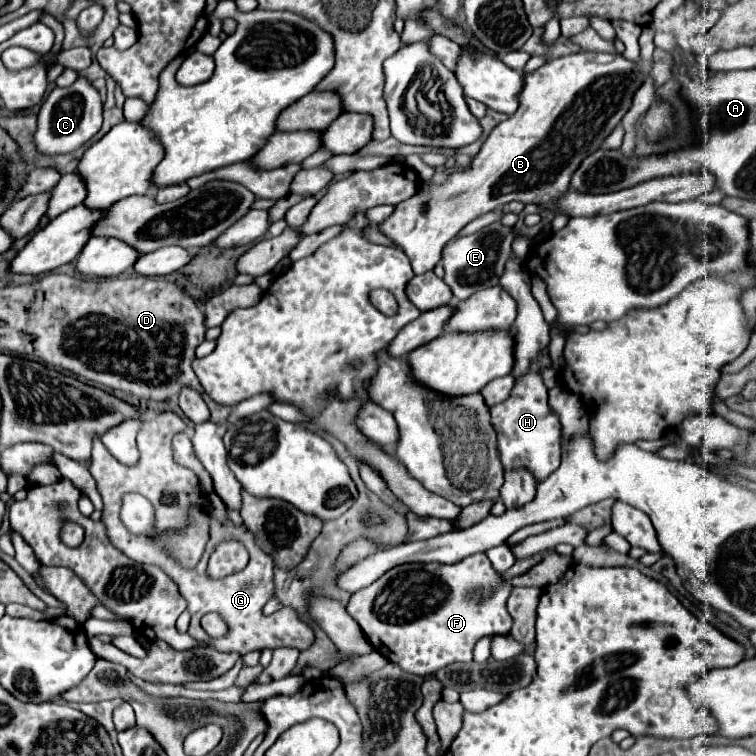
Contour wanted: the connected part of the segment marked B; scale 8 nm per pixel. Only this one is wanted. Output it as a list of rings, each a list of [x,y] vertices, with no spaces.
[[[642,28],[642,60],[638,64],[622,64],[624,56],[600,52],[580,52],[546,62],[542,68],[528,76],[528,82],[524,84],[524,90],[520,94],[520,108],[516,110],[516,114],[492,130],[470,166],[462,172],[450,174],[445,182],[432,183],[432,186],[424,188],[420,194],[400,202],[396,210],[382,224],[378,224],[380,232],[404,250],[404,254],[410,258],[414,274],[424,274],[428,270],[434,270],[434,266],[440,262],[442,248],[446,246],[446,242],[450,242],[474,218],[492,212],[512,200],[546,206],[554,198],[562,196],[570,188],[572,174],[578,170],[580,162],[602,146],[602,142],[610,136],[610,132],[628,112],[634,90],[650,76],[654,48],[654,32]]]

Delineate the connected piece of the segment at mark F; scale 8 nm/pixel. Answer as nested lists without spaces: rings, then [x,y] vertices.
[[[486,554],[468,556],[458,564],[402,564],[400,568],[388,570],[374,584],[352,594],[346,610],[360,624],[362,632],[374,646],[374,650],[388,650],[386,656],[392,656],[396,664],[416,676],[432,676],[438,670],[454,662],[473,660],[476,642],[492,635],[506,635],[512,628],[512,618],[506,610],[506,600],[512,592],[512,586],[492,568]]]

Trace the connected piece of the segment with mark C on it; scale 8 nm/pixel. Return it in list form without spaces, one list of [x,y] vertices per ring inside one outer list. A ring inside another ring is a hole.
[[[78,76],[78,80],[68,88],[54,88],[40,106],[38,130],[34,134],[36,146],[44,154],[64,154],[80,148],[88,142],[102,126],[102,100],[98,90],[90,80]]]

